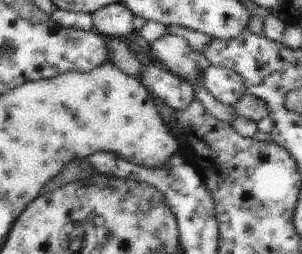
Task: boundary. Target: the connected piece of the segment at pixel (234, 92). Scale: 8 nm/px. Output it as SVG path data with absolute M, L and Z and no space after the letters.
M210 64L202 75L202 85L223 104L232 106L247 93L245 81L236 71L225 65Z

